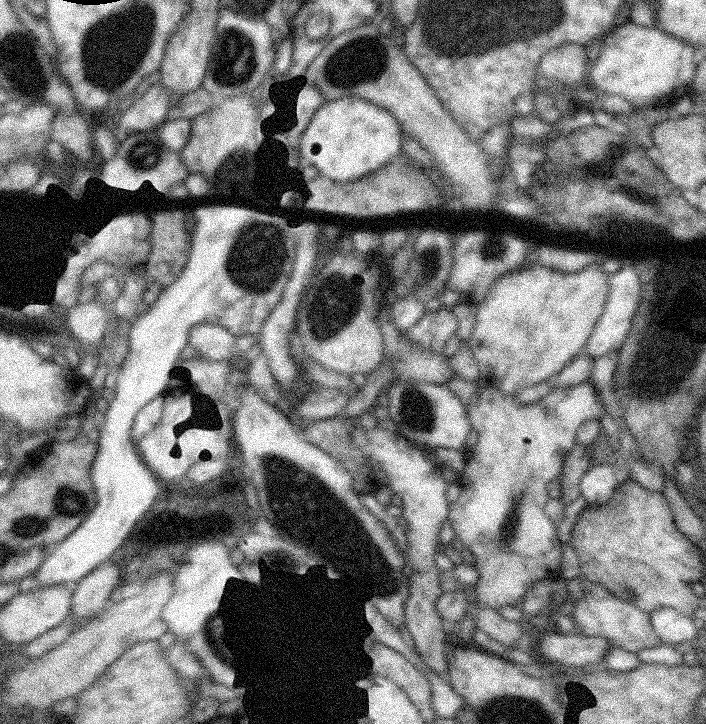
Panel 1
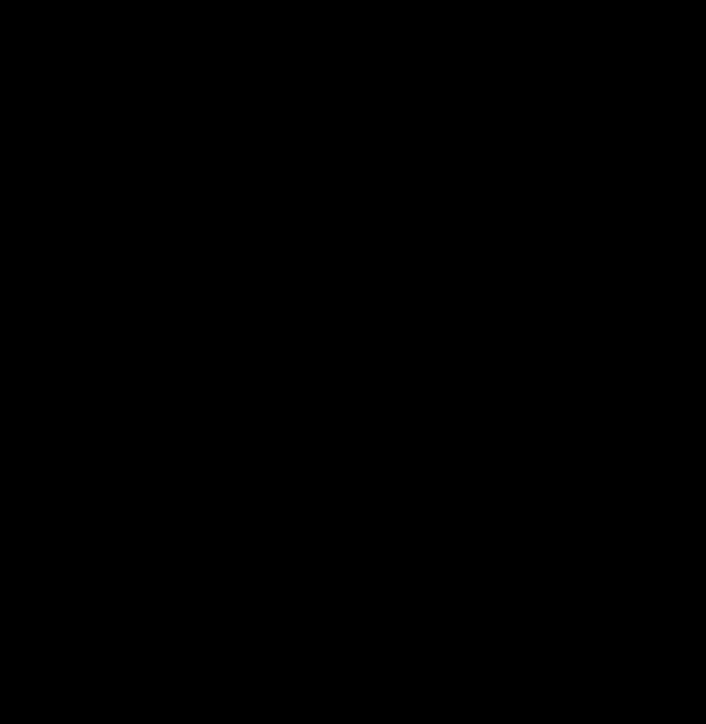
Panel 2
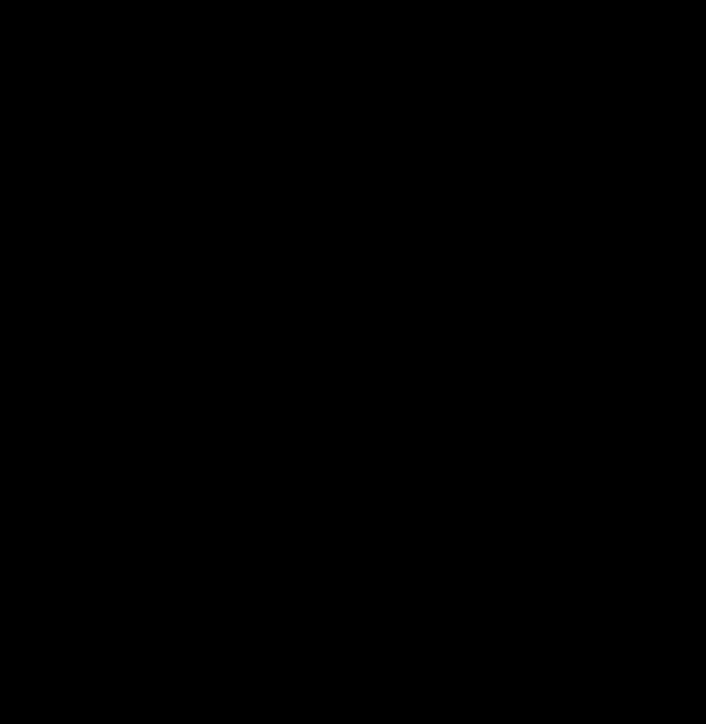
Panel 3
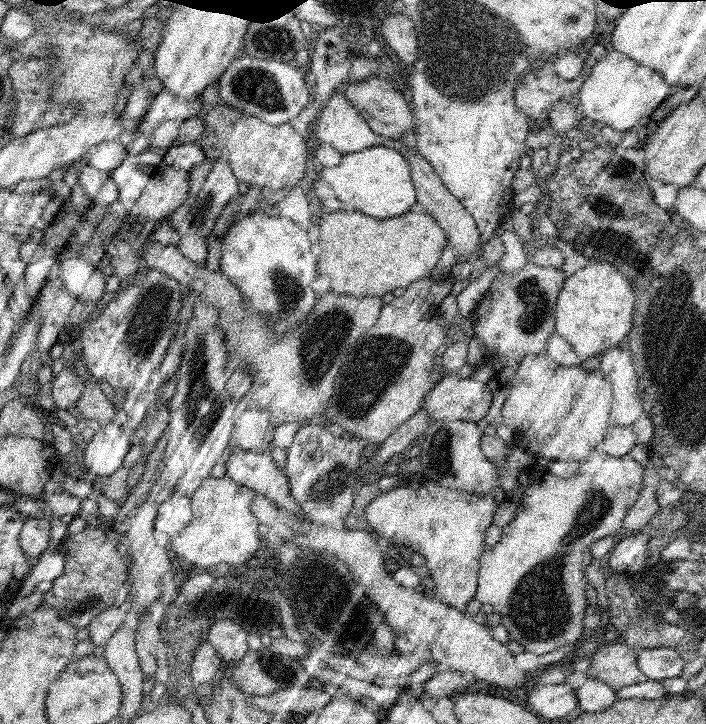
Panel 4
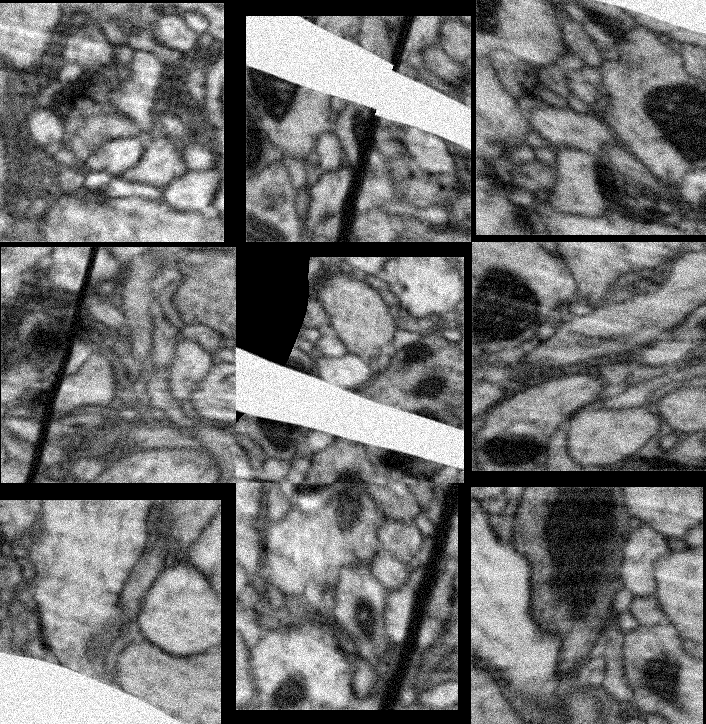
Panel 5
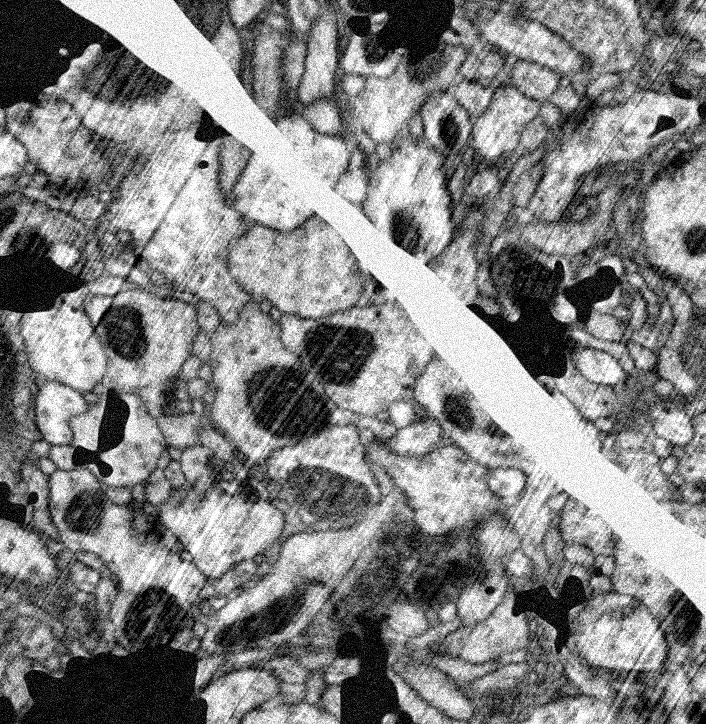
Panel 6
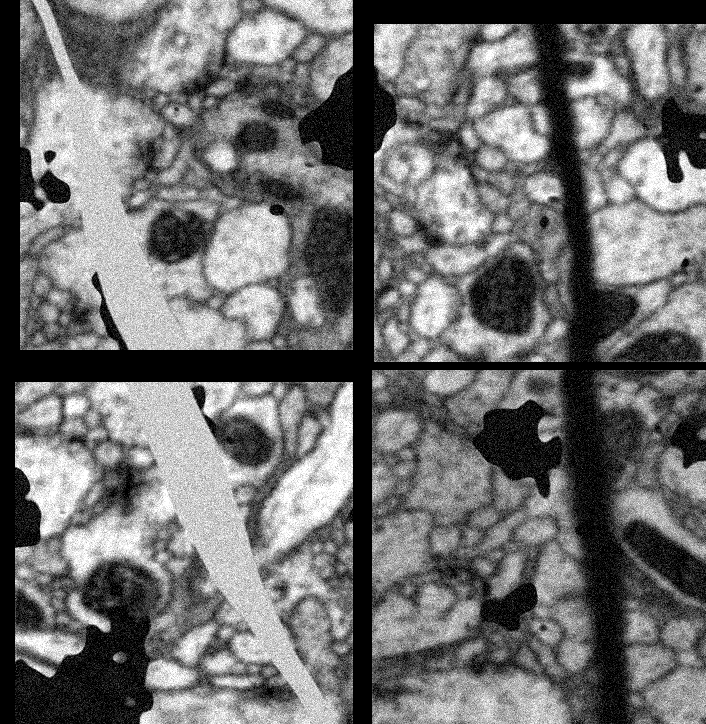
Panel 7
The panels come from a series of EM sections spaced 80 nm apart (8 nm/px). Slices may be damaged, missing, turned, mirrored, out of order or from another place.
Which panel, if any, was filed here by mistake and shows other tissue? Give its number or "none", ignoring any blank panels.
none

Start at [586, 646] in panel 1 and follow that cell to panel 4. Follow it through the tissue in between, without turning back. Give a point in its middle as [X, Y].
[555, 702]

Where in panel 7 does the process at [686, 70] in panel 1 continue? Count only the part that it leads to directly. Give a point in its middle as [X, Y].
[264, 39]

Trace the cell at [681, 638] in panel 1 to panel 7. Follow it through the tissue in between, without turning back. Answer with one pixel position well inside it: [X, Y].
[250, 648]

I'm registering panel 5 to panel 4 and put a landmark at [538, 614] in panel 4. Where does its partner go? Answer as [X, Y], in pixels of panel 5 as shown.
[505, 312]

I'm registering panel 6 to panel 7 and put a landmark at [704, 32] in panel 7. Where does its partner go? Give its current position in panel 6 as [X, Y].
[274, 21]

